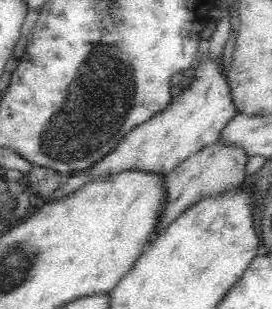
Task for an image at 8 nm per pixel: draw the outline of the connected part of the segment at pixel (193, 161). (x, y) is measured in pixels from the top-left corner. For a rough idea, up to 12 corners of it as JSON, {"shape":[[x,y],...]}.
{"shape":[[215,142],[164,177],[149,243],[189,208],[243,182],[247,155]]}

